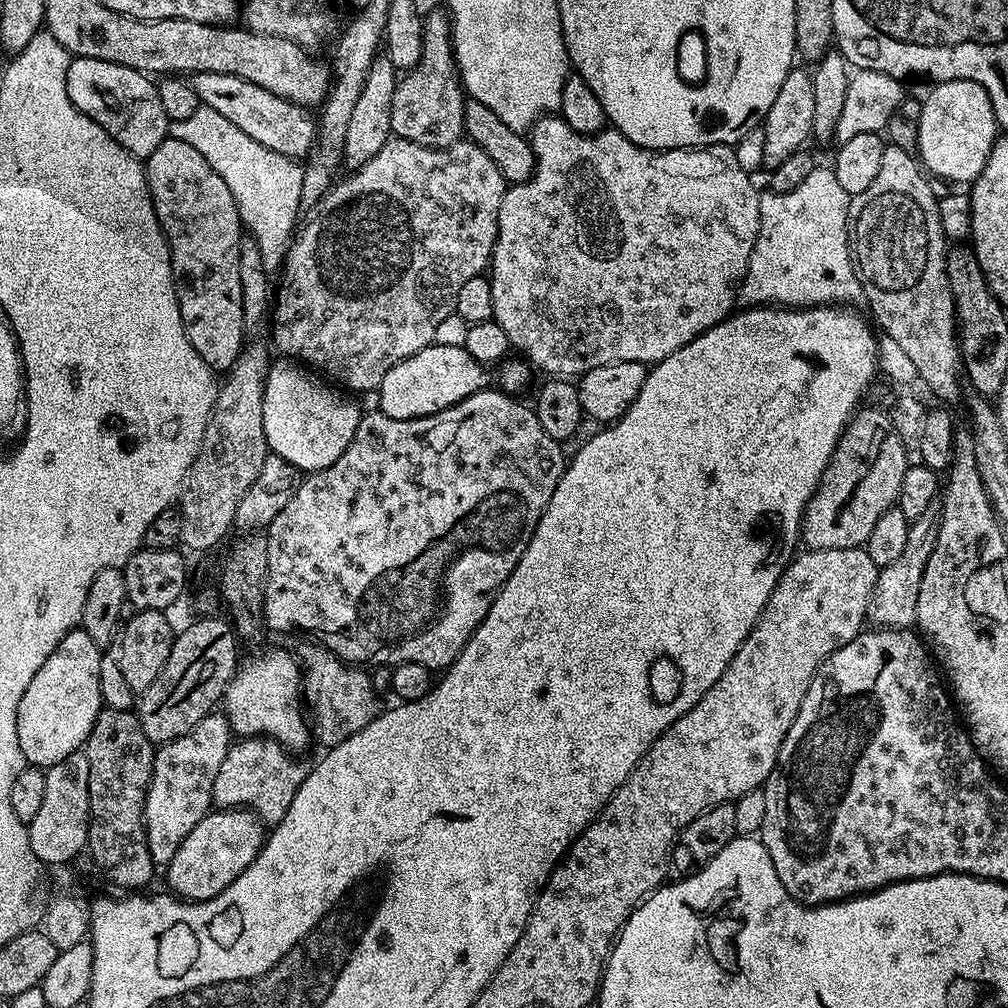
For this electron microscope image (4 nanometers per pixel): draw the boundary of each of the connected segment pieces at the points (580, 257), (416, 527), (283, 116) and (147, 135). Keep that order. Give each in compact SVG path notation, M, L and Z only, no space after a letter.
M549 114L543 116L539 122L532 125L530 129L530 143L532 145L532 153L536 159L536 169L534 174L526 182L521 184L513 184L505 191L502 198L502 206L498 210L498 234L496 235L496 248L492 252L490 261L490 279L492 289L494 290L494 318L498 322L498 326L502 326L502 330L506 330L506 338L509 345L513 349L516 348L521 357L533 369L536 368L540 372L548 372L552 378L579 378L584 373L594 370L594 366L606 366L614 362L638 362L645 366L657 364L658 361L666 359L670 354L674 354L674 350L678 350L682 346L686 346L694 338L698 338L706 330L710 330L715 324L720 324L733 311L734 305L738 300L738 289L744 283L744 276L748 272L748 263L750 262L750 254L754 250L754 242L758 238L758 230L760 229L760 197L761 189L756 189L754 181L748 177L746 169L740 165L740 160L735 156L733 149L728 146L713 146L710 148L669 148L667 152L657 152L646 148L640 148L634 142L630 142L630 138L626 138L623 134L615 130L605 130L599 132L596 136L587 136L586 134L578 134L578 130L574 130L564 121L563 116L559 114Z
M492 391L476 392L446 410L413 420L395 420L379 410L365 411L353 440L341 457L333 465L301 479L294 498L286 502L278 518L266 529L268 577L264 591L264 622L271 631L273 628L276 632L309 632L312 635L309 637L320 647L353 666L395 666L410 661L431 670L444 670L452 665L482 618L486 618L514 566L518 566L566 467L558 441L542 430L542 422L538 422L535 411L507 391Z
M194 72L191 73L190 83L201 105L216 110L250 138L278 154L304 158L316 141L317 121L309 109L286 98L278 98L278 94L270 94L270 90L254 86L254 82L246 82L246 78L217 72Z
M77 56L68 62L66 94L70 94L70 102L74 102L78 111L98 122L98 126L102 126L102 130L106 130L106 134L110 134L110 138L114 138L114 142L121 144L131 156L146 158L154 154L154 150L158 150L160 143L169 139L170 123L166 110L162 110L162 98L158 98L157 85L151 84L148 80L151 79L145 73L135 72L132 68L118 66L114 62Z

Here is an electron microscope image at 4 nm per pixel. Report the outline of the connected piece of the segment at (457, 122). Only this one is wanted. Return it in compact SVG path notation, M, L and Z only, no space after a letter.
M447 11L432 12L423 17L422 58L415 68L397 79L391 103L390 126L393 137L401 136L418 146L449 148L465 135L464 105L466 93L460 83L456 54L452 51L452 21Z

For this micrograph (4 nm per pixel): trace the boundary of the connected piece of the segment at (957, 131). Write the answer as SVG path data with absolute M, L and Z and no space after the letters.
M947 80L933 88L921 103L917 155L933 177L970 184L985 168L997 138L996 113L986 90L976 82Z

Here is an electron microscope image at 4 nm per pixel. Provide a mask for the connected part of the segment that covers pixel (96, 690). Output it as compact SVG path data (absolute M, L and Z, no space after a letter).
M77 626L58 642L54 654L42 662L42 670L30 678L30 686L26 686L26 694L22 694L22 702L18 702L16 725L18 726L18 746L22 746L22 754L29 765L47 769L62 758L70 758L70 754L81 751L88 740L90 730L98 718L102 707L98 674L100 673L100 657L102 650L86 634L83 628Z

